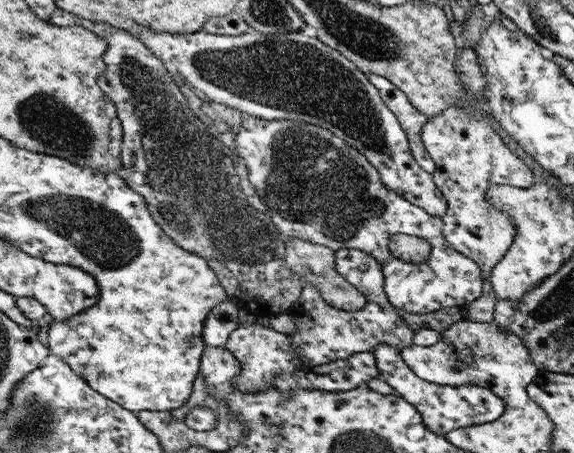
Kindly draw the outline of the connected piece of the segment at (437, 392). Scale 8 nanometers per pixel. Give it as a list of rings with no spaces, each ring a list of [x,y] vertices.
[[[378,343],[371,352],[376,361],[379,378],[390,385],[395,394],[404,396],[409,403],[412,403],[413,407],[416,407],[423,416],[423,423],[427,425],[428,430],[437,435],[446,437],[456,435],[464,427],[492,422],[505,411],[504,400],[486,387],[470,383],[461,387],[453,387],[452,385],[431,383],[429,380],[417,377],[403,361],[397,346]]]

